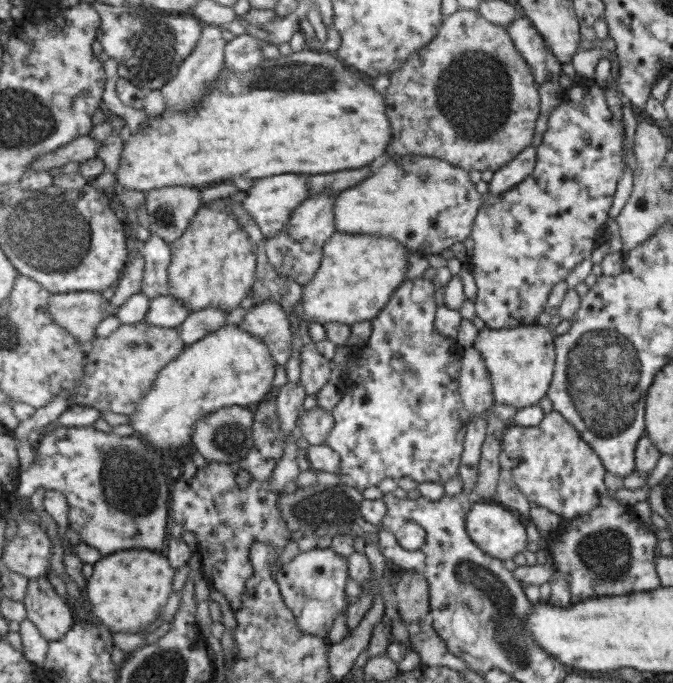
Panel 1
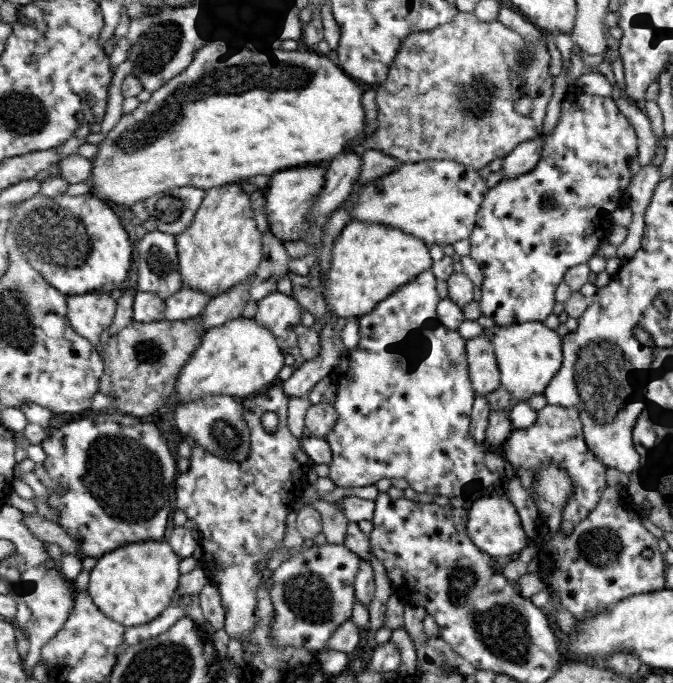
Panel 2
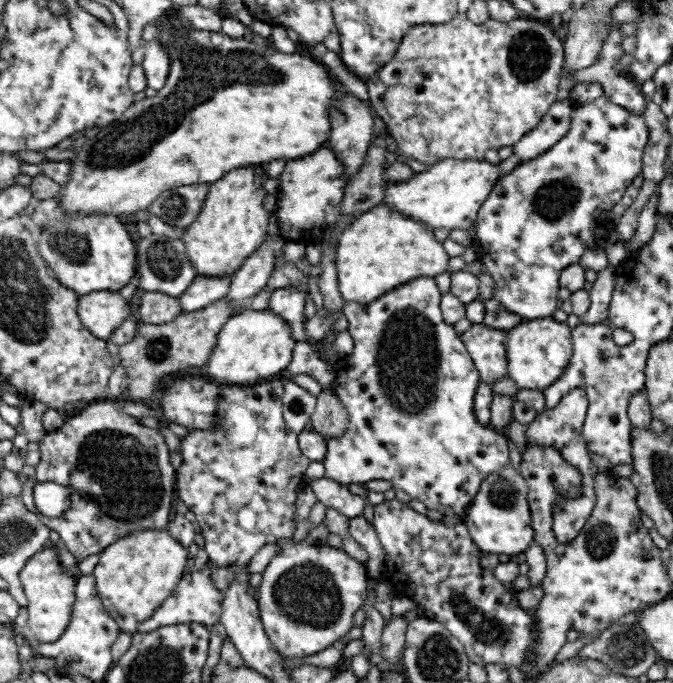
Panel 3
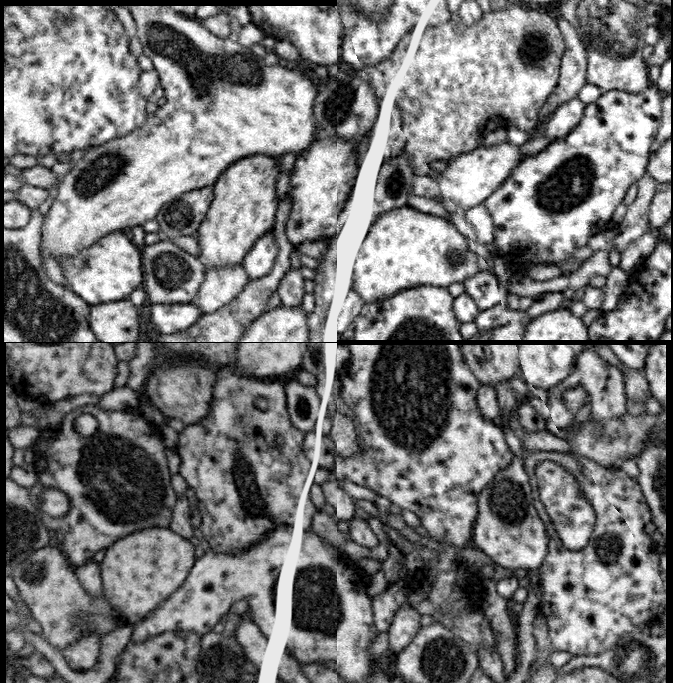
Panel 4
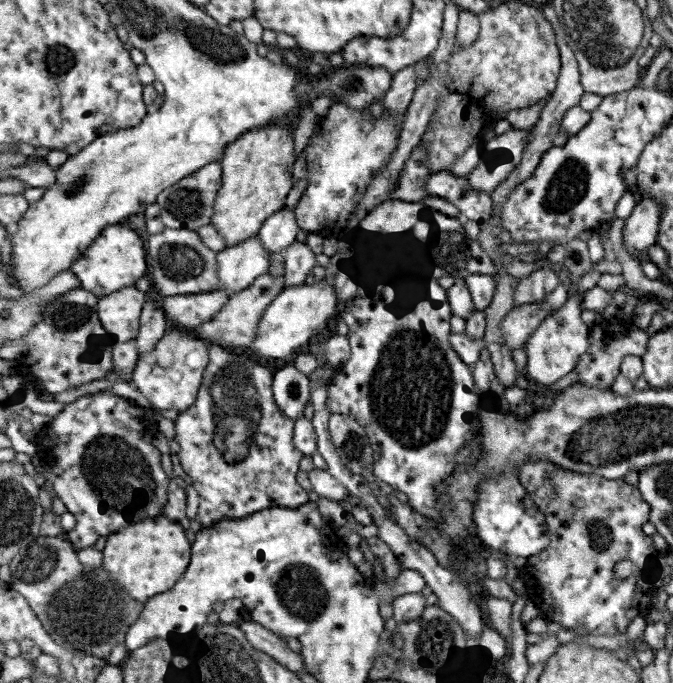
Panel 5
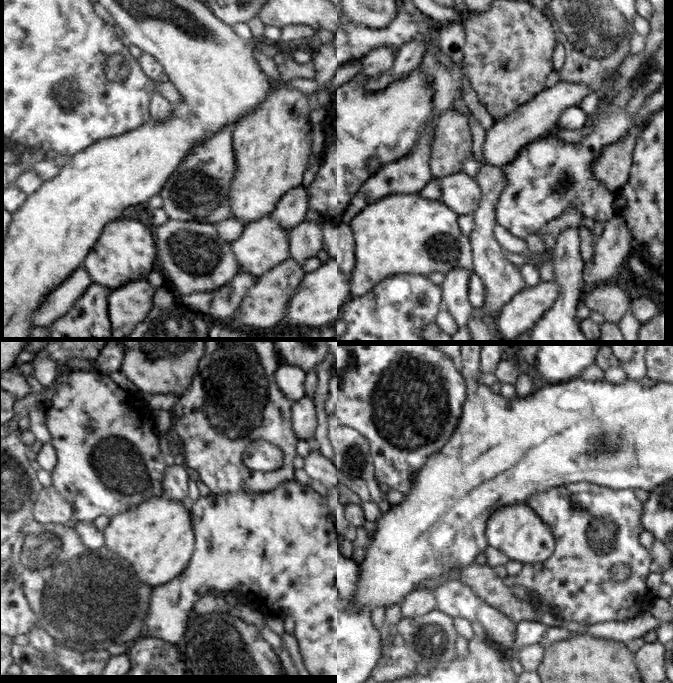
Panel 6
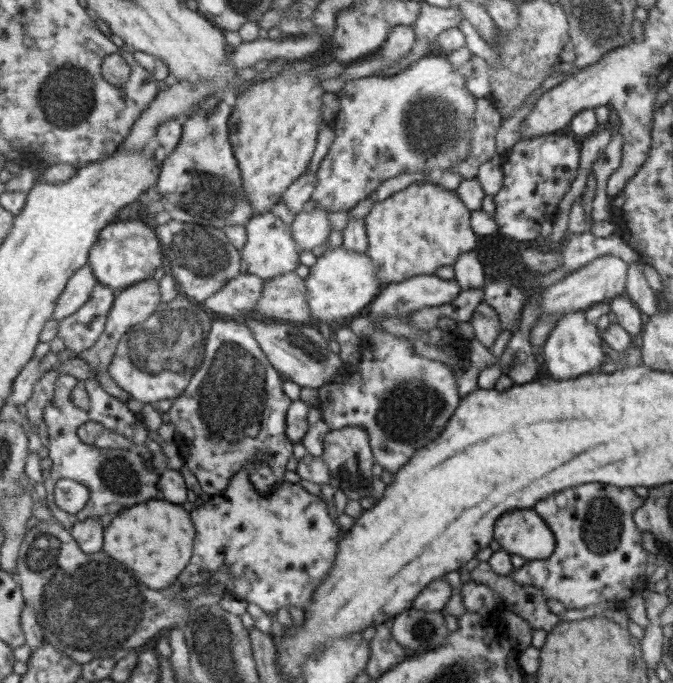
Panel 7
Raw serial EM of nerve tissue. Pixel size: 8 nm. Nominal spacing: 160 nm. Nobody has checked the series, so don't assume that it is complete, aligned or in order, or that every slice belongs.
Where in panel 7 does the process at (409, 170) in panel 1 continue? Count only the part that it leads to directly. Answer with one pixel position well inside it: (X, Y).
(628, 79)

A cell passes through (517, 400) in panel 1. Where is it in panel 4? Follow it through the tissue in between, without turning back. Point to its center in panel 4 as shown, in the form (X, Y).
(549, 350)

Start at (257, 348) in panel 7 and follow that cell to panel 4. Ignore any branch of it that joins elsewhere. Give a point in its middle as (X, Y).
(247, 461)

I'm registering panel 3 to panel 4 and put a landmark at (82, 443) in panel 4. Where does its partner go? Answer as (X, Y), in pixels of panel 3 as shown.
(80, 439)

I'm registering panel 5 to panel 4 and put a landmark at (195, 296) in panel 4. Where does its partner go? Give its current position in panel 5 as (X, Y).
(196, 287)

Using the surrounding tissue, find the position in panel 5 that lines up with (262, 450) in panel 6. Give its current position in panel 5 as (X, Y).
(261, 459)

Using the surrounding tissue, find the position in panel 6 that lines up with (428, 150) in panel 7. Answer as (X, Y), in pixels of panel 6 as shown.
(419, 148)

